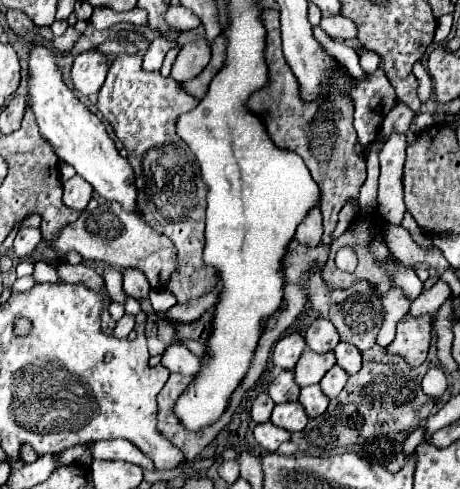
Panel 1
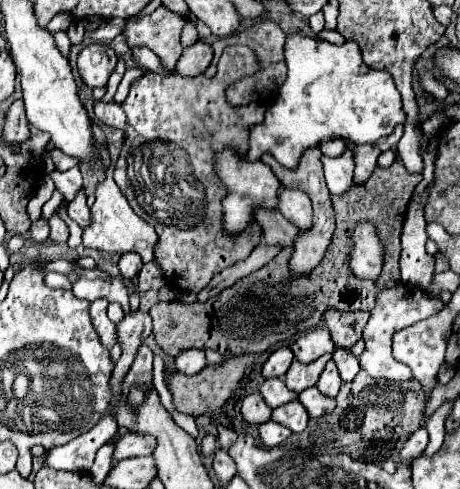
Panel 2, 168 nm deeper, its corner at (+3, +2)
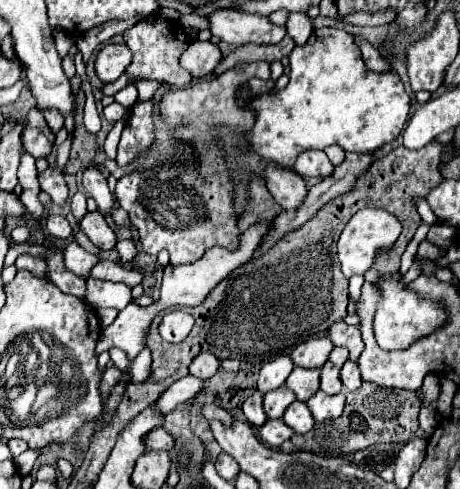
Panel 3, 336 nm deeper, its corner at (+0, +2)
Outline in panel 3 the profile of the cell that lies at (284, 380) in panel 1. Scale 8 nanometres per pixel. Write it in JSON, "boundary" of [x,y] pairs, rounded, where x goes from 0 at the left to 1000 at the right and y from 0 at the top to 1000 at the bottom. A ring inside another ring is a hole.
{"boundary":[[[609,789],[604,798],[587,798],[574,806],[574,838],[583,847],[583,855],[613,855],[617,838],[643,818],[643,810],[622,793]]]}

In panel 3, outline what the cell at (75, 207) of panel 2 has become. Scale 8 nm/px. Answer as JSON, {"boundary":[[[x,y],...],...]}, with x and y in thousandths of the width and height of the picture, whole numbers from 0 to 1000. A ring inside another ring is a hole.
{"boundary":[[[209,429],[209,434],[191,434],[178,450],[174,450],[174,470],[191,483],[191,491],[213,503],[217,511],[243,511],[252,499],[252,483],[243,474],[243,466],[230,458],[230,446]]]}

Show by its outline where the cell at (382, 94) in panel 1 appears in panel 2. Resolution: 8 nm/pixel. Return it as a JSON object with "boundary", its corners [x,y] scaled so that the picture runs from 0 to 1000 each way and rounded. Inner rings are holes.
{"boundary":[[[637,70],[624,74],[620,90],[624,123],[624,164],[607,180],[602,204],[585,213],[576,245],[559,258],[546,258],[546,303],[537,311],[541,331],[559,331],[576,311],[585,311],[611,339],[637,348],[650,335],[650,323],[663,307],[685,303],[724,282],[750,282],[763,294],[811,294],[833,278],[846,278],[863,254],[880,254],[880,233],[872,217],[872,192],[854,172],[850,151],[833,143],[807,143],[793,135],[780,110],[780,94],[763,82],[746,90],[720,90],[709,82]]]}

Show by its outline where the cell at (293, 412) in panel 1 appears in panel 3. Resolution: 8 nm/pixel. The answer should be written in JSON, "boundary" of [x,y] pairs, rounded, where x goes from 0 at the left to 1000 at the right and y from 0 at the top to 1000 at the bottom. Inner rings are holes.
{"boundary":[[[652,818],[635,822],[635,826],[622,834],[613,859],[617,859],[639,883],[648,883],[648,888],[665,888],[665,883],[683,871],[683,855],[678,855],[665,822],[652,822]]]}

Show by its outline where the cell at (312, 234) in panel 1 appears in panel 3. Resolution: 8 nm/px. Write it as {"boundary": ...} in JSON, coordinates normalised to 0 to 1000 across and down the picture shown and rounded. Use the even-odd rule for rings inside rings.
{"boundary":[[[578,339],[574,356],[578,356],[578,380],[587,397],[617,429],[648,429],[657,421],[670,384],[661,380],[652,356],[604,339]]]}

